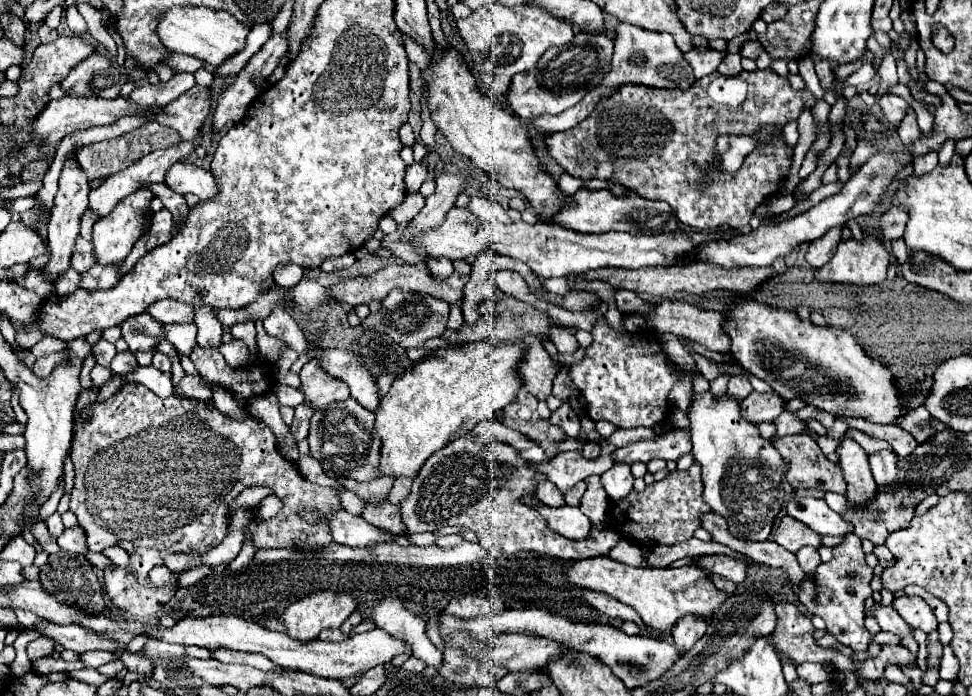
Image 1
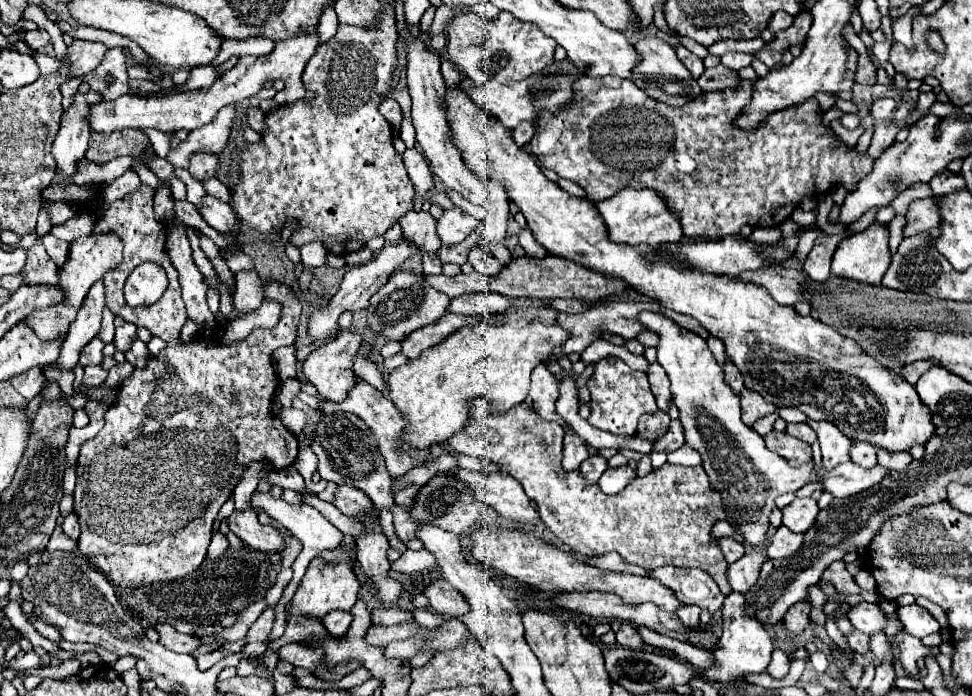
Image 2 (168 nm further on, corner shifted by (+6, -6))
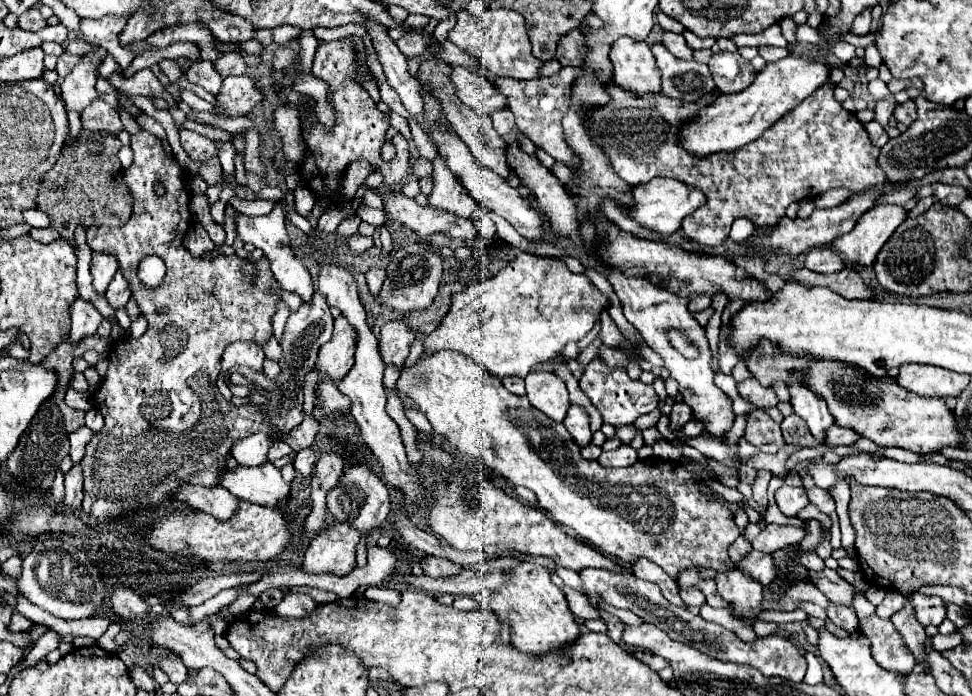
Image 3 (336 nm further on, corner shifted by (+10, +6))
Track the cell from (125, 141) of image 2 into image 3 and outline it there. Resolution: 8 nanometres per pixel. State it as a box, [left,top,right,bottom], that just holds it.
[82,101,124,137]

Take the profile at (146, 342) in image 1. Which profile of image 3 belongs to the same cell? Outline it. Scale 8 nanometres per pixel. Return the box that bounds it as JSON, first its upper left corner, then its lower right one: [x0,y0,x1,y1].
[106,271,130,309]

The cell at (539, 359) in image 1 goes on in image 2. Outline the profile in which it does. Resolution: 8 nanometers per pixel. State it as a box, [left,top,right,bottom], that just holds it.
[530,363,564,425]

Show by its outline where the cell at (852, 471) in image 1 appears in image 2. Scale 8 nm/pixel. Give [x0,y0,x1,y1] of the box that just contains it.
[808,419,854,469]

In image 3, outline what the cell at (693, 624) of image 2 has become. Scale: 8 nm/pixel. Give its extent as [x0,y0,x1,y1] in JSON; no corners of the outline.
[680,585,706,607]

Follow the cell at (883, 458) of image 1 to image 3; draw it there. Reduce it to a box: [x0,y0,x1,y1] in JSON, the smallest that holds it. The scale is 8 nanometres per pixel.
[826,425,860,445]

